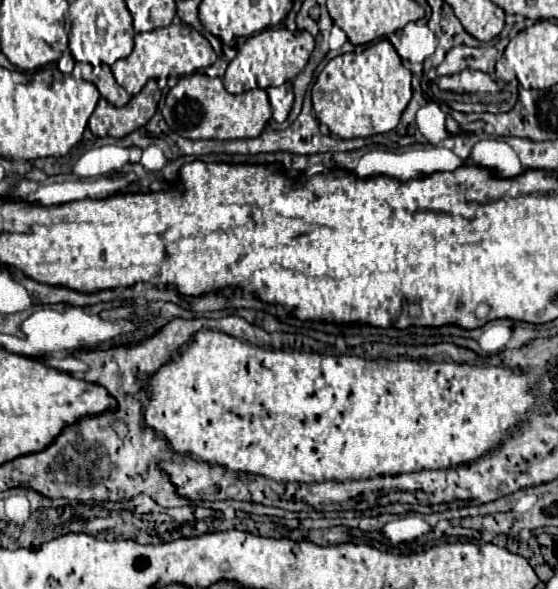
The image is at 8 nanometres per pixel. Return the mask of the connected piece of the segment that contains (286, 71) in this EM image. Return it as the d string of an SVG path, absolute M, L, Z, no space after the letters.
M266 29L258 35L248 37L246 43L238 48L238 55L230 61L226 69L224 87L232 94L240 94L246 89L278 87L294 79L306 67L312 49L314 49L314 37L308 31L292 33L288 29Z

